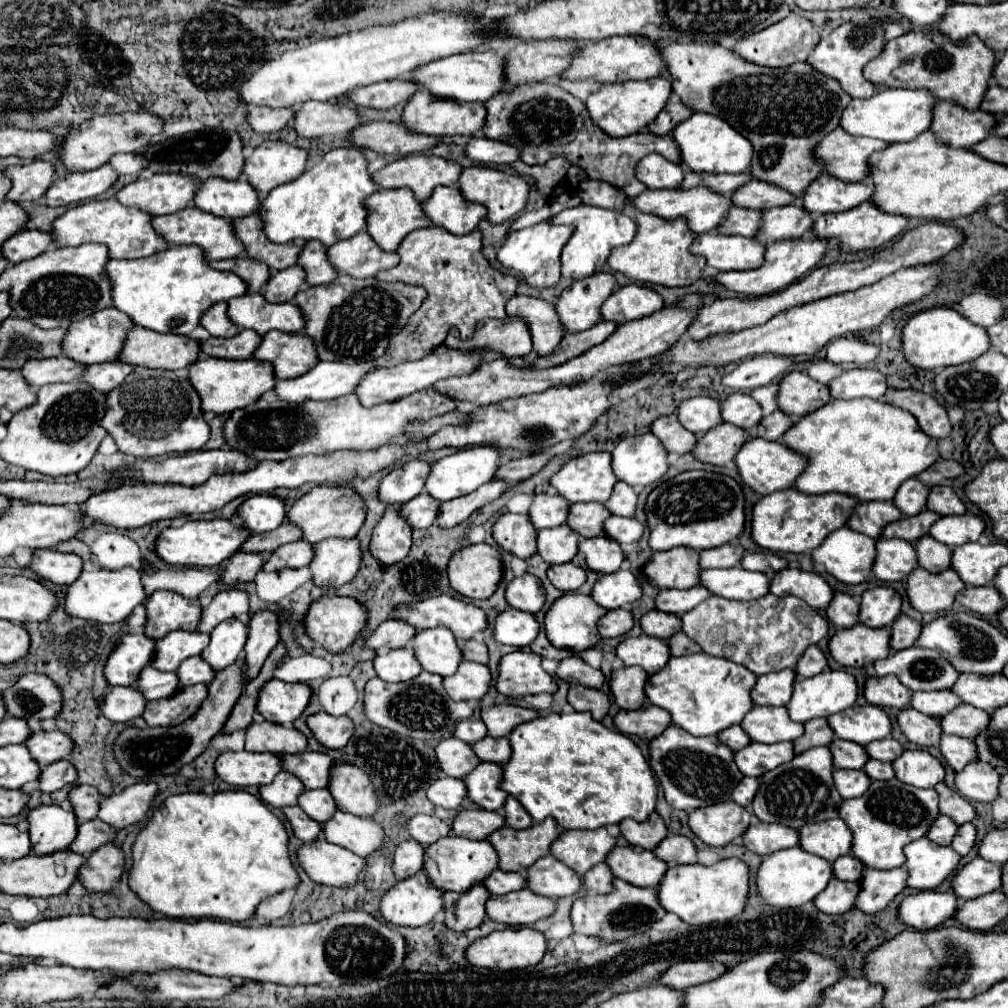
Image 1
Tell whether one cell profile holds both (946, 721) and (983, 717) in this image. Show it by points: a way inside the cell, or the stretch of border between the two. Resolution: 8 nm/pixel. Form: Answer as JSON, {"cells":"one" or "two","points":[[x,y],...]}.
{"cells":"one","points":[[964,720]]}

